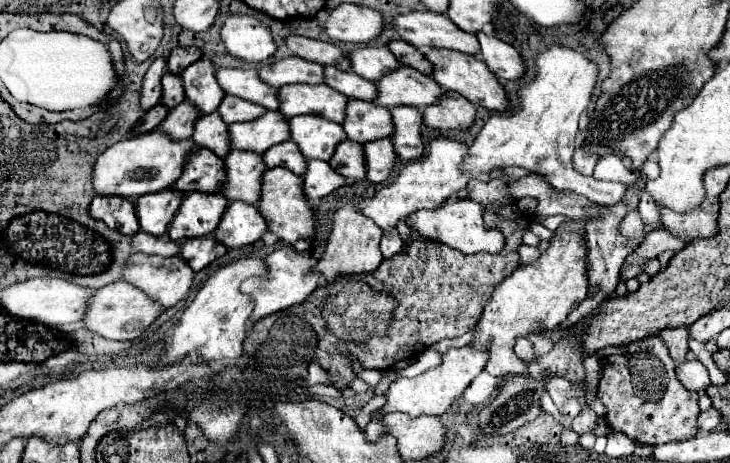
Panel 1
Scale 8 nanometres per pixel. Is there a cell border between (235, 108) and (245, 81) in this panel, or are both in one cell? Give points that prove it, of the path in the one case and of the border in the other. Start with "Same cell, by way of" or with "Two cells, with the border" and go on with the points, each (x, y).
Two cells, with the border (226, 94), (241, 99), (245, 99), (245, 101), (250, 101), (251, 103), (257, 103), (257, 105), (262, 105), (263, 107), (266, 107), (268, 110)

